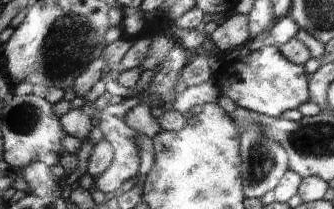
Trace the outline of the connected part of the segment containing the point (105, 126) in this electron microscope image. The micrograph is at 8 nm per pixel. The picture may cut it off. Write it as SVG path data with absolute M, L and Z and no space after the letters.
M124 99L121 105L110 105L105 109L100 125L105 137L115 146L116 156L113 167L99 177L99 189L105 193L119 191L129 179L135 179L141 169L140 132L131 129L125 115L131 111L133 99Z

